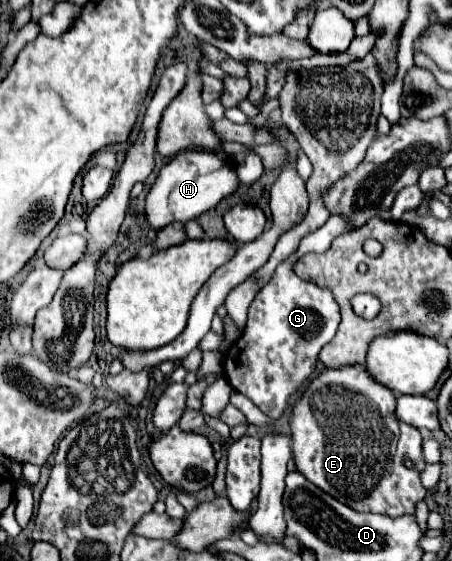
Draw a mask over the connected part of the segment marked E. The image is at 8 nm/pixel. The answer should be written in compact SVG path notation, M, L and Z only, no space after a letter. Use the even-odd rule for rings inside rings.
M343 365L343 367L325 367L315 379L311 379L307 391L295 401L293 409L291 409L291 415L289 415L289 427L291 427L291 443L293 443L293 459L295 459L295 465L297 465L297 471L303 473L311 483L315 483L319 489L323 489L325 493L329 493L331 497L335 497L337 501L349 505L351 509L355 511L361 511L361 513L383 513L383 515L389 515L389 517L399 517L399 515L413 515L415 513L415 505L417 501L421 501L427 493L427 489L423 487L421 483L421 473L425 469L425 459L423 459L423 451L421 451L421 443L423 443L423 437L419 433L419 429L415 427L409 427L405 425L403 421L397 419L395 415L395 395L393 391L389 391L385 385L381 385L379 381L375 381L367 367L365 365ZM409 457L411 461L415 461L415 469L407 469L403 467L403 459Z

